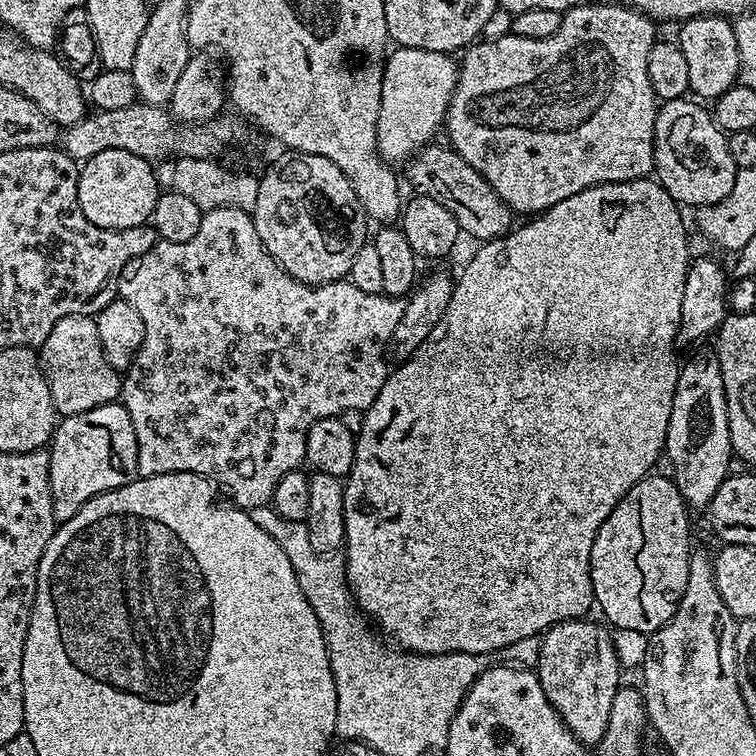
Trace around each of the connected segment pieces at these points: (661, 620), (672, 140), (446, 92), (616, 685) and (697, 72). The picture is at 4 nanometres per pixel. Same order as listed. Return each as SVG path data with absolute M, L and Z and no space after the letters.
M656 475L645 476L620 499L610 518L602 522L590 550L592 598L595 607L604 611L603 619L613 629L638 630L647 634L657 632L676 613L686 590L688 563L694 551L692 540L688 537L690 509L685 504L675 480L667 475Z
M692 98L665 100L657 107L652 162L655 179L660 181L670 194L670 198L674 198L681 206L689 204L689 209L692 210L705 208L714 202L722 202L722 198L726 198L726 194L730 194L730 189L734 187L734 178L738 171L734 158L730 154L728 136L724 129L716 125L711 111L703 103Z
M399 46L389 51L382 74L382 106L378 110L378 134L376 135L376 148L383 160L387 160L392 166L398 166L400 163L403 165L435 137L432 135L436 131L444 128L444 117L448 115L448 107L456 90L457 75L457 61L452 61L452 58L443 52Z
M592 618L555 624L539 637L540 653L534 665L550 706L554 706L570 734L589 746L595 746L602 734L606 734L610 706L614 706L614 694L622 686L622 667L615 652L612 632L600 624L595 624Z
M694 16L683 21L679 28L678 43L690 65L691 95L704 102L715 102L737 83L740 74L738 38L733 21L722 16Z

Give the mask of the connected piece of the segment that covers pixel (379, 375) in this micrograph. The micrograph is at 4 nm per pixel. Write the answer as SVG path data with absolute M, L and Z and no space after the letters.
M231 206L205 211L202 226L198 226L198 234L194 234L190 242L175 244L157 239L156 245L146 250L146 254L126 262L116 290L119 299L130 302L130 306L138 310L142 326L146 326L146 338L142 338L138 354L123 373L119 394L119 399L130 414L130 422L134 422L134 434L138 438L137 473L140 476L157 476L189 472L205 476L213 485L220 487L221 484L232 495L231 503L245 510L269 503L274 486L278 486L282 474L295 472L305 463L306 434L314 422L331 416L343 417L344 412L363 414L374 398L378 398L378 390L382 390L384 379L390 371L386 353L392 343L394 330L398 330L398 322L402 322L405 303L403 299L383 294L366 294L366 290L358 290L358 286L354 286L347 278L329 284L298 282L262 246L262 238L258 238L251 211Z

